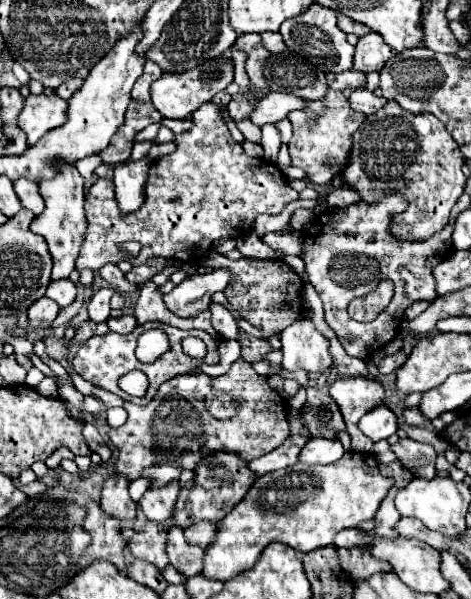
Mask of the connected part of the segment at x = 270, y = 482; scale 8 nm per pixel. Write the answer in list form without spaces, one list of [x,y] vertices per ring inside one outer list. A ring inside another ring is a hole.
[[[345,453],[339,461],[331,465],[305,465],[295,463],[293,467],[285,467],[279,471],[271,471],[263,477],[259,477],[251,489],[249,495],[245,495],[243,501],[239,501],[221,521],[217,529],[215,541],[205,549],[203,557],[203,577],[215,579],[215,581],[229,581],[231,577],[251,569],[255,561],[259,559],[261,551],[273,543],[285,543],[293,547],[295,551],[313,551],[317,547],[325,547],[333,543],[333,537],[337,531],[347,527],[359,527],[359,523],[369,521],[375,517],[381,501],[393,487],[393,479],[379,475],[379,463],[373,453]]]

